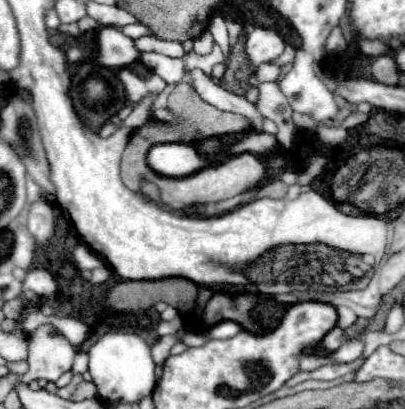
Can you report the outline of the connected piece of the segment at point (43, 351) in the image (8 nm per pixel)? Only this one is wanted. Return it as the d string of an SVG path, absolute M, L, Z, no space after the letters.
M45 324L29 336L29 360L27 360L29 370L27 370L27 374L23 374L20 380L22 382L33 382L33 380L43 378L47 382L57 382L65 372L71 370L73 360L75 360L75 348L69 344L69 340L59 330Z

